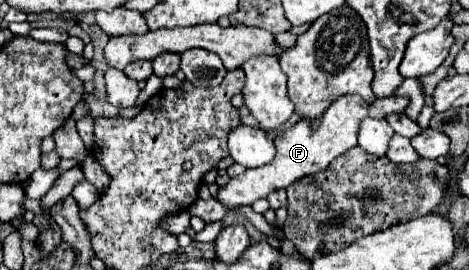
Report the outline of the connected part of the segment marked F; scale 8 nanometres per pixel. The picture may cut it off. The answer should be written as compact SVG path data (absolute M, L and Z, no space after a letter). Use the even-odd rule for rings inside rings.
M345 94L337 98L321 116L319 124L313 126L309 118L299 120L295 126L287 128L281 132L273 142L275 142L275 158L259 168L247 168L243 174L231 178L225 186L219 188L217 200L225 208L239 208L239 206L251 206L259 198L267 198L269 192L287 188L293 184L297 178L309 176L309 174L319 174L329 166L333 158L339 154L345 154L345 150L357 146L357 126L361 118L371 116L371 118L385 118L389 114L403 114L405 106L409 104L407 98L401 96L389 96L389 98L377 98L375 102L365 102L359 94Z

